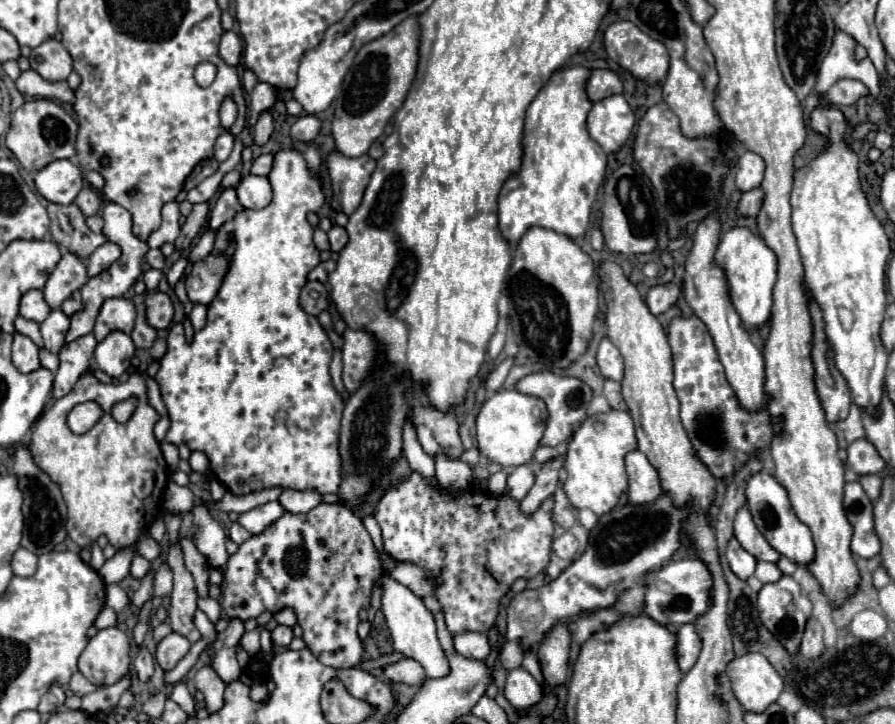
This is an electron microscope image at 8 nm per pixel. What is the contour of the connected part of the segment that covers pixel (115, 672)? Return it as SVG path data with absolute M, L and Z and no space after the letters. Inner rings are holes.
M119 627L99 629L79 657L79 671L93 685L113 685L129 673L129 637Z

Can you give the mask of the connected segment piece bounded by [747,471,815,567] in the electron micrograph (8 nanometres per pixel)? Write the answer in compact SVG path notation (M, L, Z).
M759 471L757 475L753 475L749 479L749 483L747 483L747 507L749 507L749 513L753 515L757 529L761 531L761 535L767 539L767 543L775 551L779 551L783 557L791 559L799 567L809 567L813 563L815 547L813 547L811 531L807 529L807 525L803 525L797 519L797 515L789 503L785 487L771 473Z

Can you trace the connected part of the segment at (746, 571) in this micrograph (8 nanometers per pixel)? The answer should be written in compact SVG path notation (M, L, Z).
M731 539L731 541L729 541L729 547L727 547L727 561L729 561L733 573L735 573L739 579L743 579L743 581L753 575L755 565L757 565L755 557L749 555L749 553L737 543L737 539Z

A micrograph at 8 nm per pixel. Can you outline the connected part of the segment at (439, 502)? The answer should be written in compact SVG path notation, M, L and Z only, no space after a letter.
M411 473L407 481L385 493L381 503L377 505L375 519L383 531L385 551L395 561L421 565L433 575L437 585L437 597L445 611L447 629L451 635L455 635L463 631L487 633L497 619L499 601L509 591L513 581L519 577L531 579L547 567L553 543L551 511L553 497L545 499L543 505L533 515L523 515L519 503L505 495L493 497L487 491L471 487L471 491L453 497L443 489L433 491L421 475Z

